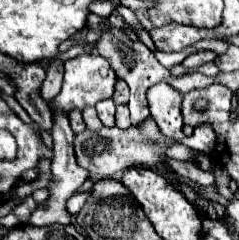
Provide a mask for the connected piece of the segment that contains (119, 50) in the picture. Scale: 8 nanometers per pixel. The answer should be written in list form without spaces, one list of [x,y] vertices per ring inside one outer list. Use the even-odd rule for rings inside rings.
[[[115,28],[115,30],[105,30],[105,32],[103,32],[103,36],[101,36],[99,42],[97,42],[97,52],[111,62],[113,70],[117,72],[117,76],[119,76],[121,80],[125,80],[127,86],[129,86],[129,90],[131,90],[131,98],[129,98],[129,104],[127,104],[129,110],[131,110],[131,124],[133,124],[133,126],[143,124],[143,122],[149,118],[149,108],[147,108],[145,92],[147,92],[153,84],[157,84],[157,82],[161,82],[163,78],[167,78],[167,76],[169,76],[169,70],[159,64],[159,60],[155,58],[155,54],[153,54],[143,42],[133,42],[133,40],[129,40],[119,28]]]

